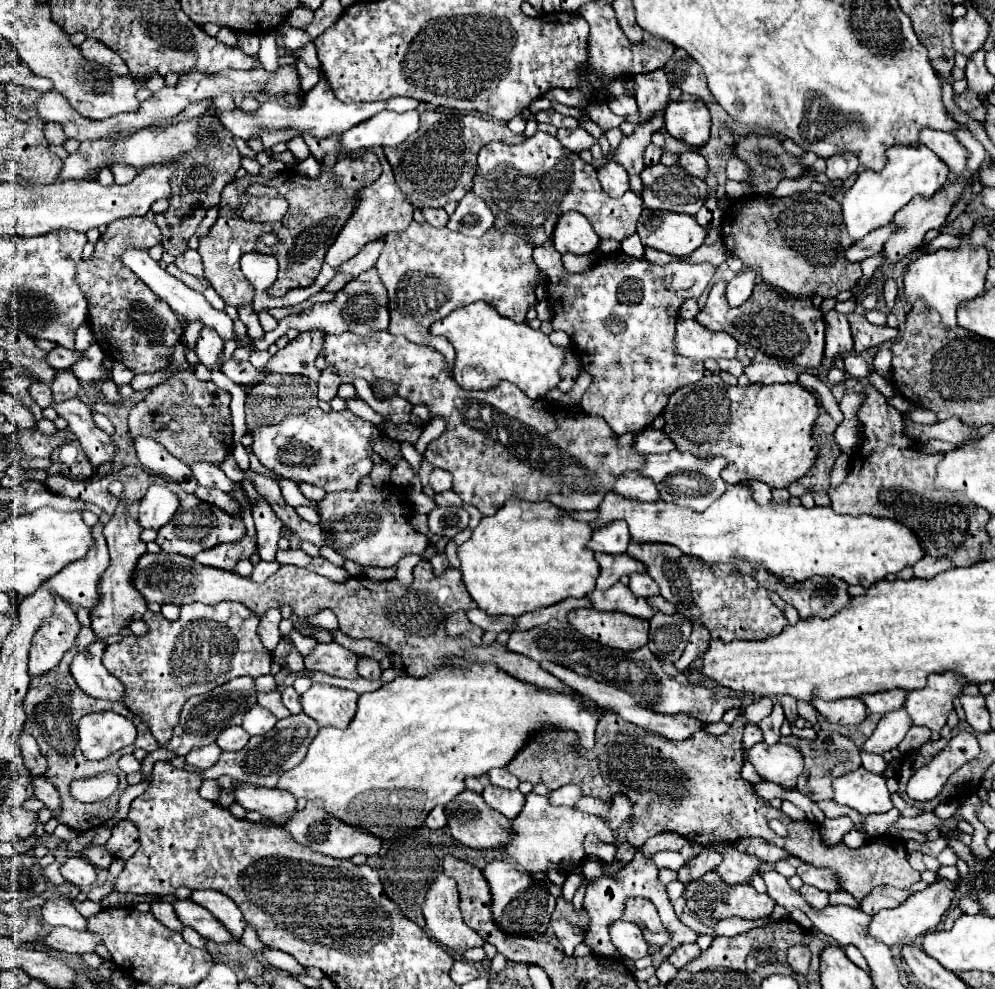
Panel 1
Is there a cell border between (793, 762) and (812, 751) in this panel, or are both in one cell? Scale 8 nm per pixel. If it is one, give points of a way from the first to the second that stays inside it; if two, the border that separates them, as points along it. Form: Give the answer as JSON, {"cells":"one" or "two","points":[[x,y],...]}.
{"cells":"two","points":[[795,747],[798,749],[798,752],[800,752],[800,754],[804,757],[804,769],[803,772],[800,774],[799,779],[797,779],[796,789]]}

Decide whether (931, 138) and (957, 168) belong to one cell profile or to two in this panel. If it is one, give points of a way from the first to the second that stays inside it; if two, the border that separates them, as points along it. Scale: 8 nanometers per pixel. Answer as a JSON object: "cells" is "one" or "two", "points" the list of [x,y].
{"cells":"one","points":[[946,153]]}

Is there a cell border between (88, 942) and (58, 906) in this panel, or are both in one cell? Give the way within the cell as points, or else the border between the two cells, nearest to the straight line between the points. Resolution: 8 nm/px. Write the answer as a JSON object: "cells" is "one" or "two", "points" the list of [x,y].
{"cells":"two","points":[[46,926],[65,926],[75,928],[76,930],[81,931],[87,929]]}

